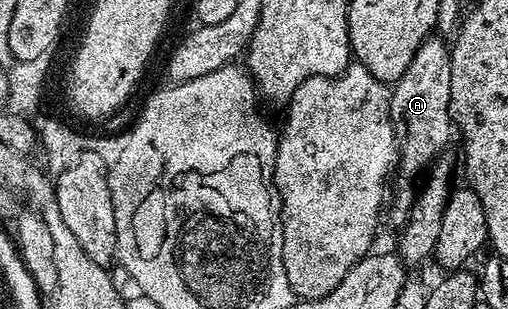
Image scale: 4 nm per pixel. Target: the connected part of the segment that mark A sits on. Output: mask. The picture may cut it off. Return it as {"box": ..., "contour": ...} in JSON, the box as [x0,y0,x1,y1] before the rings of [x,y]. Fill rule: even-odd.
{"box":[387,37,455,229],"contour":[[[430,37],[419,45],[415,57],[411,57],[411,65],[407,65],[407,73],[392,84],[389,97],[393,132],[397,134],[397,162],[395,179],[397,188],[392,188],[391,202],[387,207],[387,219],[397,229],[405,226],[409,220],[409,210],[413,208],[415,184],[433,166],[441,151],[455,135],[453,114],[449,112],[451,105],[451,47],[448,42]],[[413,182],[414,187],[413,187]],[[393,199],[393,204],[392,203]],[[390,206],[390,207],[389,207]]]}

